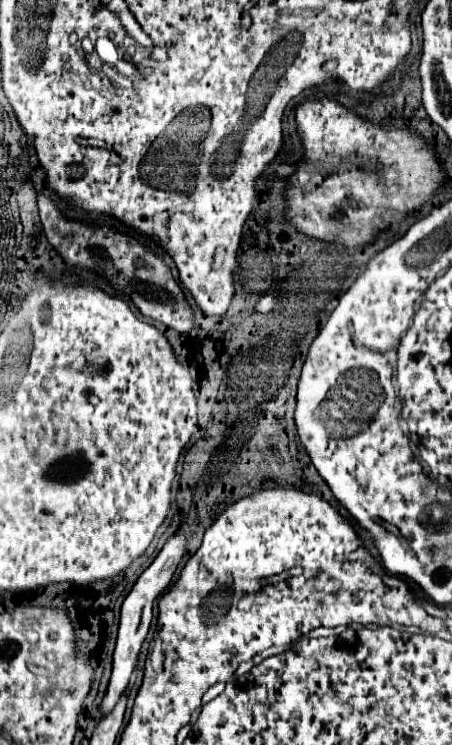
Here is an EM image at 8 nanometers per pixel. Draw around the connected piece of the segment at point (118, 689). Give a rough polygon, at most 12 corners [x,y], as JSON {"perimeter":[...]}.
{"perimeter":[[174,535],[122,603],[106,717],[128,687],[154,601],[186,551]]}

